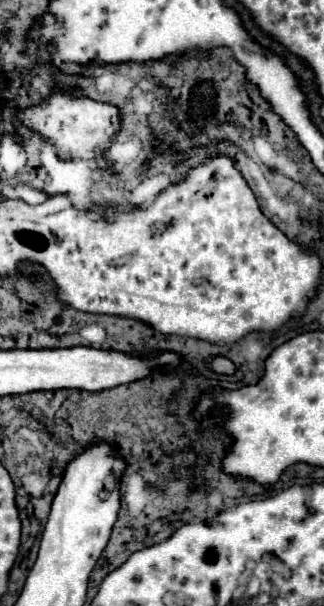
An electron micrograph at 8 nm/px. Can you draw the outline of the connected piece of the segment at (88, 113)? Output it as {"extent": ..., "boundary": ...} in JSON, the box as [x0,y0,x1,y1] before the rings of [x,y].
{"extent":[18,90,120,158],"boundary":[[[58,90],[52,92],[52,96],[24,112],[18,112],[18,118],[40,132],[44,138],[48,138],[56,152],[66,158],[98,158],[110,144],[112,136],[120,128],[118,120],[118,108],[110,104],[100,104],[90,98],[72,98],[70,94],[62,94]]]}

